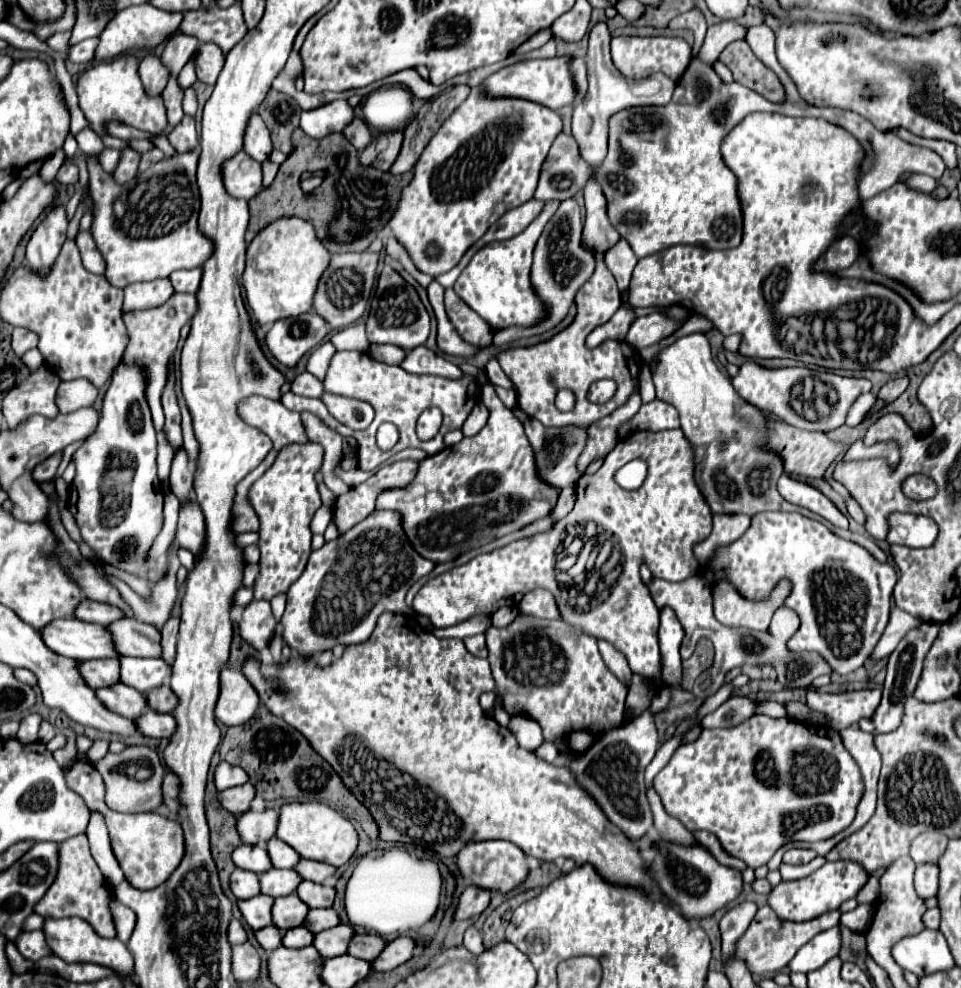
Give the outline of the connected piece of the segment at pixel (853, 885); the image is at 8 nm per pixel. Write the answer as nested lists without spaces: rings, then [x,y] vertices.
[[[849,861],[825,863],[809,877],[797,881],[781,881],[779,885],[775,885],[767,897],[767,903],[785,921],[809,921],[813,917],[819,917],[821,913],[837,909],[843,901],[855,897],[865,881],[867,881],[867,873],[861,871],[857,863],[849,863]]]

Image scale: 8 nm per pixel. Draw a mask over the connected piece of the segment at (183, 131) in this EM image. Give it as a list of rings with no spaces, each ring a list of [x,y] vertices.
[[[185,115],[183,121],[167,137],[175,151],[193,151],[199,143],[199,135],[195,131],[195,117]]]

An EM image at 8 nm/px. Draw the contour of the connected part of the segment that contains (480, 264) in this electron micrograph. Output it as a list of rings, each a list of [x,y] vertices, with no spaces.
[[[547,201],[543,213],[541,213],[523,233],[519,233],[517,237],[507,239],[507,241],[493,241],[493,243],[485,245],[481,251],[477,251],[475,257],[471,259],[471,263],[467,265],[467,269],[461,273],[461,277],[459,277],[457,283],[455,283],[455,293],[457,293],[473,311],[483,313],[483,319],[485,319],[495,331],[505,329],[505,327],[509,327],[509,325],[533,325],[533,323],[537,323],[539,319],[543,319],[545,313],[547,313],[545,305],[543,305],[543,303],[535,297],[535,293],[533,293],[530,272],[533,261],[533,247],[535,247],[535,243],[537,243],[537,237],[541,235],[541,231],[543,231],[543,227],[545,227],[545,223],[549,221],[549,217],[555,213],[557,205],[559,205],[559,201]]]

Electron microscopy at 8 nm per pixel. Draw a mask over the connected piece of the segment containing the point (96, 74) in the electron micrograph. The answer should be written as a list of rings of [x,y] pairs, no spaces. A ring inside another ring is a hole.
[[[121,55],[113,61],[103,61],[79,75],[77,81],[77,95],[79,95],[79,105],[85,113],[85,117],[91,123],[91,129],[97,135],[103,135],[105,129],[103,125],[107,121],[121,121],[125,125],[137,127],[141,131],[149,133],[163,133],[167,129],[167,113],[165,113],[165,103],[161,95],[147,95],[145,87],[141,83],[139,71],[137,71],[139,59],[135,55]]]

